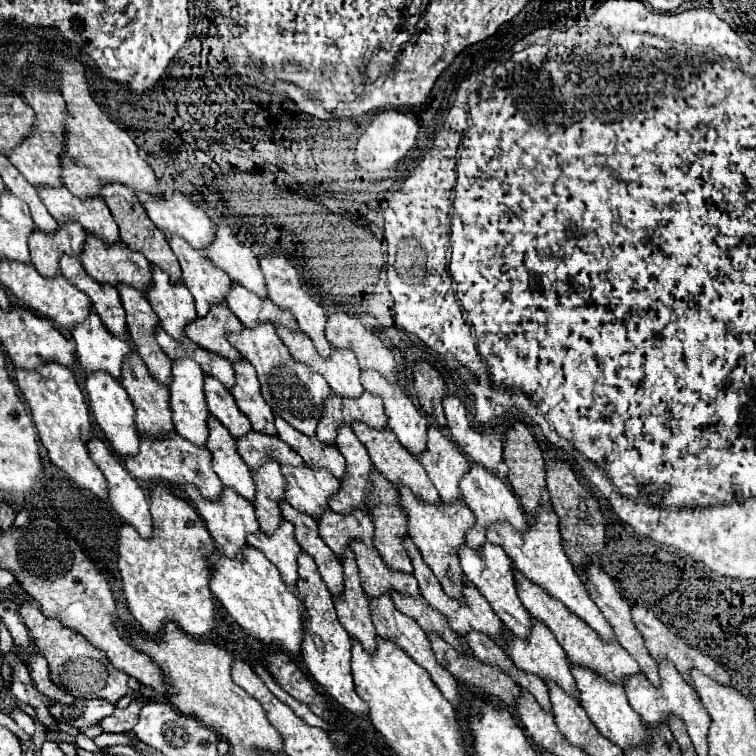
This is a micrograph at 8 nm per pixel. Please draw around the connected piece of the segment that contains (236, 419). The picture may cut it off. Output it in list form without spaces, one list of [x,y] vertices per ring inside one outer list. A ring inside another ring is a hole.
[[[206,376],[204,380],[204,394],[206,394],[206,404],[212,416],[216,416],[228,432],[238,440],[250,432],[250,422],[246,416],[240,412],[240,408],[234,402],[234,396],[224,388],[222,382],[214,380],[212,376]]]

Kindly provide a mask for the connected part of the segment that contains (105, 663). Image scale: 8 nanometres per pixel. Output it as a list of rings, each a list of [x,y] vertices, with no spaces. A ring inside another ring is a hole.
[[[22,602],[18,612],[22,616],[22,622],[30,630],[34,644],[40,648],[40,654],[48,660],[50,678],[54,680],[54,684],[62,686],[66,692],[70,692],[76,698],[102,698],[102,700],[108,700],[110,704],[114,704],[118,698],[128,694],[130,686],[128,686],[126,672],[116,670],[106,658],[106,654],[90,646],[90,642],[82,634],[70,628],[64,628],[60,620],[42,616],[40,608],[32,604],[34,602]]]

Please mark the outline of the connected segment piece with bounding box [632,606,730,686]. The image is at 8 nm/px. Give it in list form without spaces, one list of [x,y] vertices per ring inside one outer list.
[[[634,606],[634,608],[632,608],[632,620],[634,620],[634,624],[638,626],[638,630],[642,632],[644,640],[646,640],[646,646],[648,646],[648,650],[650,650],[650,654],[652,654],[652,658],[654,658],[654,660],[668,658],[670,662],[674,662],[676,670],[680,672],[680,676],[682,676],[688,684],[690,684],[690,672],[696,668],[696,670],[704,672],[706,676],[710,676],[714,682],[720,682],[720,684],[730,686],[730,674],[728,674],[718,662],[714,662],[710,656],[706,656],[706,654],[702,654],[702,652],[690,648],[682,638],[678,638],[676,634],[672,634],[650,610],[640,608],[640,606]]]

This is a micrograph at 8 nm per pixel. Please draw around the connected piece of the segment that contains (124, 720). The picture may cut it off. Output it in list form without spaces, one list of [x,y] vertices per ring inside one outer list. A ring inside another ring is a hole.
[[[132,700],[128,708],[124,710],[114,710],[114,714],[102,718],[98,722],[98,726],[104,730],[104,732],[130,732],[136,722],[138,722],[138,714],[140,714],[140,708],[142,704],[138,700]]]

